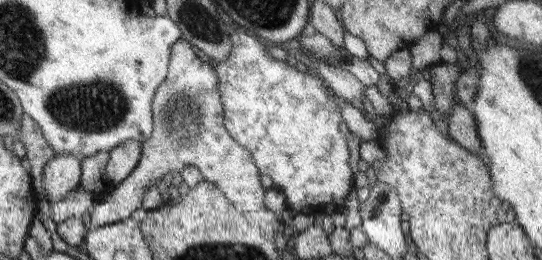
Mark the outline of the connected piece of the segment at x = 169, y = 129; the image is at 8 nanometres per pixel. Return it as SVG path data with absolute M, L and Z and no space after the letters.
M184 39L177 40L171 45L170 59L166 77L157 85L153 93L149 110L151 111L152 129L149 136L140 143L141 152L137 166L131 170L129 176L125 177L113 189L111 198L115 200L103 200L91 207L91 226L113 224L125 220L133 214L142 203L144 192L156 186L156 182L165 174L181 173L183 167L193 166L201 174L205 181L214 184L230 200L238 211L255 212L263 209L263 188L259 183L259 172L254 166L252 156L239 146L225 130L223 124L223 107L217 90L217 73L211 62L202 62L193 52L191 45Z

